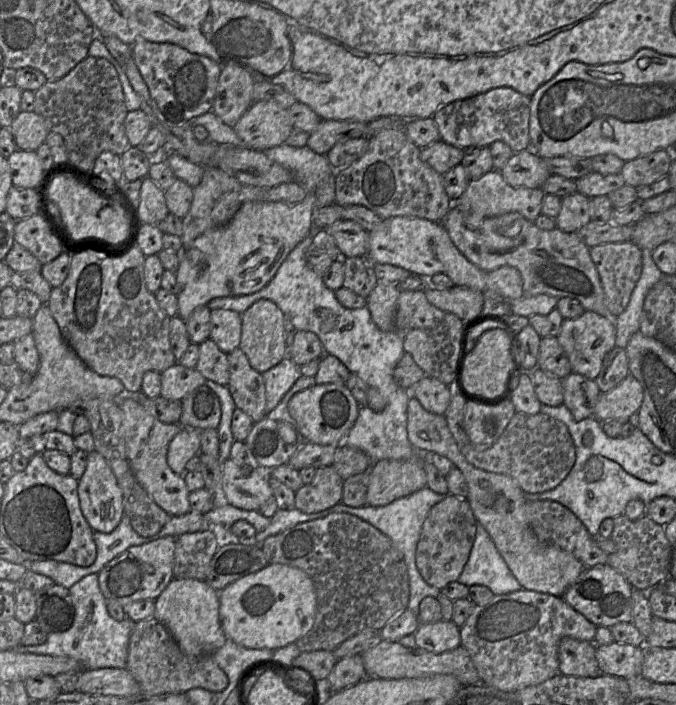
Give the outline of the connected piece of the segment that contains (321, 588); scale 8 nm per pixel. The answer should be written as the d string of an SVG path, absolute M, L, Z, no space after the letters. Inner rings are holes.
M333 512L324 518L299 523L267 537L261 549L268 564L299 568L313 581L317 600L316 614L311 629L295 642L301 652L334 651L342 642L366 629L380 631L408 608L410 584L402 554L389 537L357 516Z

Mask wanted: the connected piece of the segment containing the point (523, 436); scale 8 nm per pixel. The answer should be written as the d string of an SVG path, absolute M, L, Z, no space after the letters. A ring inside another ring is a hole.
M452 387L452 397L445 413L448 428L459 451L474 467L512 477L526 493L543 493L557 487L571 471L575 445L567 426L560 420L538 413L516 412L501 436L488 448L478 449L464 430L464 409L467 401L461 390Z

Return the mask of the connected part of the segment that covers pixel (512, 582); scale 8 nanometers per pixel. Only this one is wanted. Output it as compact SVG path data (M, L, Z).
M478 522L469 559L457 581L468 587L486 586L494 595L509 594L523 589L488 532Z

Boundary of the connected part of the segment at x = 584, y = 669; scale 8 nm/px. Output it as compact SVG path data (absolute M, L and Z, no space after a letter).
M563 638L559 644L559 672L574 677L597 677L601 674L596 659L596 644Z

